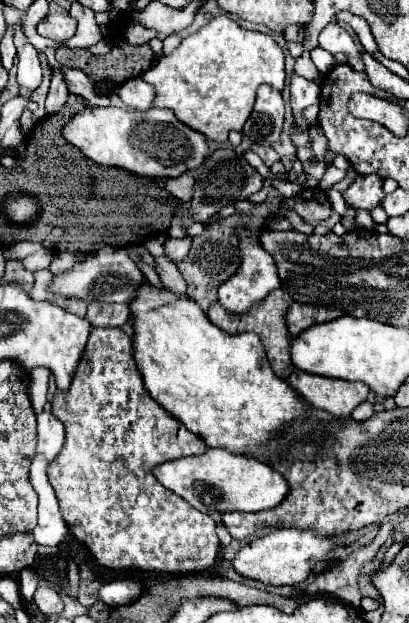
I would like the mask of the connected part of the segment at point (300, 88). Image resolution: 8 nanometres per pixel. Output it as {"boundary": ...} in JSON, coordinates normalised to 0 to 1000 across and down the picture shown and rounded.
{"boundary":[[[716,120],[711,127],[711,175],[716,175],[716,191],[721,204],[731,210],[756,210],[756,201],[741,188],[741,175],[756,169],[780,165],[780,136],[770,130],[751,130],[741,124]]]}

